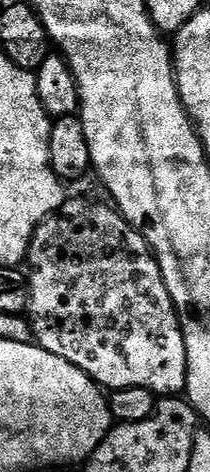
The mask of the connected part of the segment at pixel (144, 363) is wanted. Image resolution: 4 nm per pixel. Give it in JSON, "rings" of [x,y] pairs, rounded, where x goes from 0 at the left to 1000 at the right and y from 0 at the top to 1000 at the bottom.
{"rings":[[[343,419],[310,422],[305,434],[286,439],[276,449],[252,449],[224,466],[210,466],[171,483],[171,494],[152,498],[152,513],[133,521],[133,540],[124,544],[124,568],[138,568],[152,578],[129,578],[124,600],[133,604],[133,659],[124,663],[129,676],[143,680],[143,693],[167,720],[167,727],[190,735],[214,737],[238,750],[276,750],[276,758],[314,758],[314,767],[333,767],[352,775],[371,775],[419,797],[438,799],[462,814],[490,818],[514,826],[548,826],[562,822],[690,822],[719,831],[738,831],[748,841],[762,843],[838,843],[862,837],[890,824],[895,818],[895,761],[886,758],[886,725],[876,722],[876,703],[857,697],[857,674],[838,665],[838,646],[819,642],[810,623],[790,614],[790,597],[771,589],[762,578],[762,566],[743,553],[743,544],[729,542],[719,525],[705,515],[676,504],[676,496],[652,492],[643,483],[624,483],[610,477],[605,466],[571,456],[567,447],[529,430],[500,428],[500,432],[433,432],[419,424],[343,424]]]}

